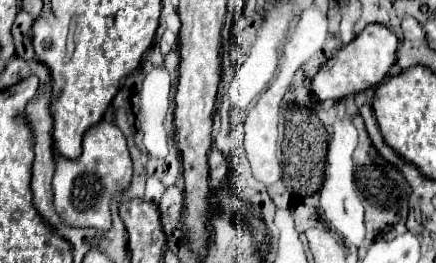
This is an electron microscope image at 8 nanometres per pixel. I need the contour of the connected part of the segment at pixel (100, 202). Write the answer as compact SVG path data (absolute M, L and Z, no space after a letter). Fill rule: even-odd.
M99 121L83 135L83 155L75 161L57 157L53 177L55 211L69 227L93 227L101 231L111 229L111 201L129 189L133 165L129 159L125 135L107 121Z

